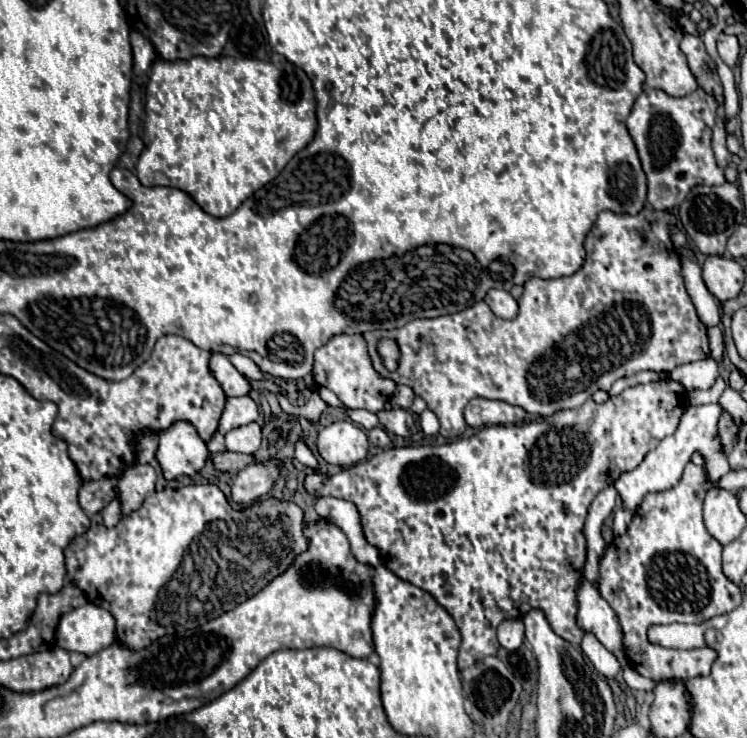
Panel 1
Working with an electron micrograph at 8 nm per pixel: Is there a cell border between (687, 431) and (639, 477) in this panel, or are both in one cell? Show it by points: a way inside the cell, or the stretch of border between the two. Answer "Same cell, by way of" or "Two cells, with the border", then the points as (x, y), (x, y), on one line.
Same cell, by way of (661, 466)

